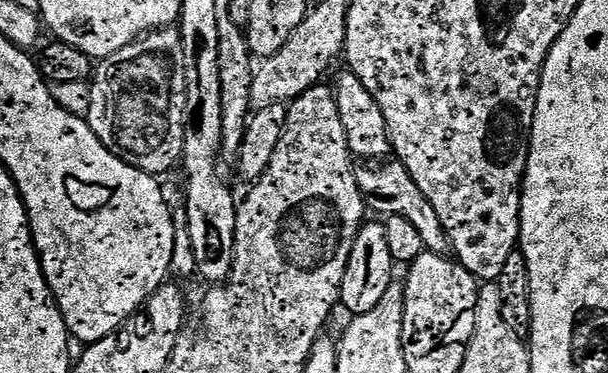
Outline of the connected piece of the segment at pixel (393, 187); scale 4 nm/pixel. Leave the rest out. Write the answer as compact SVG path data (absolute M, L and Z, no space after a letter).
M393 160L378 166L361 166L355 170L356 182L365 200L366 207L373 211L383 214L382 217L391 216L405 218L411 222L415 229L419 231L423 247L426 251L437 255L448 255L451 250L449 237L439 222L438 215L434 208L426 201L426 196L414 179L411 178L409 171L402 166L398 160Z

